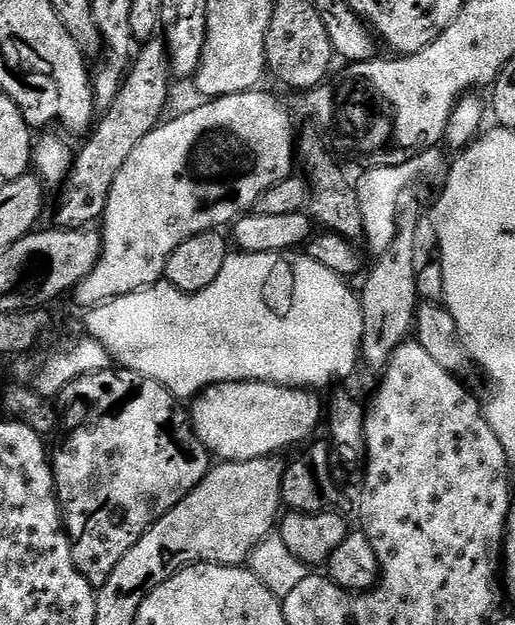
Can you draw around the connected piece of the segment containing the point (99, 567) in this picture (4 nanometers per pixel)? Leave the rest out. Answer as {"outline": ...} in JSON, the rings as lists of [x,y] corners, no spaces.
{"outline":[[[110,368],[96,374],[81,375],[60,391],[57,406],[61,411],[62,425],[64,422],[65,425],[72,426],[72,430],[68,432],[67,439],[50,455],[51,471],[55,474],[55,495],[59,498],[63,529],[67,531],[67,538],[71,541],[73,564],[77,568],[77,572],[81,572],[81,576],[85,576],[85,580],[89,580],[91,586],[98,588],[105,584],[105,580],[109,580],[109,572],[113,572],[113,568],[117,568],[117,564],[121,564],[121,556],[125,556],[125,552],[129,552],[129,548],[133,548],[133,544],[137,544],[137,540],[141,540],[144,532],[158,518],[169,513],[182,498],[189,496],[189,492],[193,492],[193,488],[197,488],[197,484],[201,484],[201,480],[213,465],[213,458],[199,443],[199,438],[191,429],[188,411],[184,407],[183,410],[179,407],[182,406],[180,399],[176,398],[174,394],[170,394],[161,384],[157,384],[157,380],[149,380],[132,370]]]}

